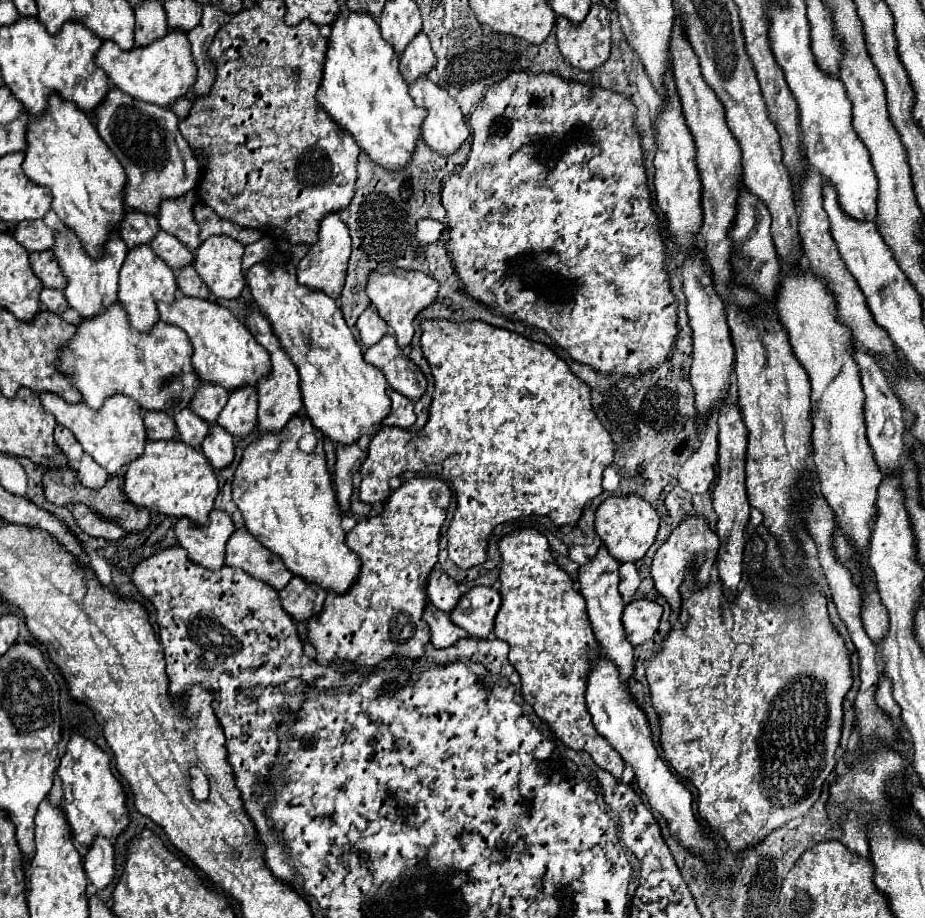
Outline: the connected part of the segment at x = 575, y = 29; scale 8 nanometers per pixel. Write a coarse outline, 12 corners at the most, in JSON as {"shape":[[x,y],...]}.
{"shape":[[591,5],[583,23],[557,17],[559,51],[575,69],[607,61],[607,7]]}

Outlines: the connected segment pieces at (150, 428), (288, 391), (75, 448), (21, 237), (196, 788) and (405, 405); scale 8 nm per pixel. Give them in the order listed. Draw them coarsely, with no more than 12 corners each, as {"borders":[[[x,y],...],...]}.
{"borders":[[[145,411],[147,439],[173,439],[175,421],[163,411]],[[253,309],[247,329],[271,357],[257,383],[259,431],[279,431],[303,407],[297,367]],[[55,427],[55,443],[71,463],[83,449],[67,427]],[[43,219],[17,223],[13,235],[29,253],[53,245]],[[197,767],[189,769],[191,789],[197,799],[209,795],[207,777]],[[387,389],[391,411],[383,425],[411,427],[413,401],[395,389]]]}

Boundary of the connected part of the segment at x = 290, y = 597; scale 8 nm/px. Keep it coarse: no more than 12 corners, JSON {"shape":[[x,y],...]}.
{"shape":[[303,577],[279,591],[283,609],[307,621],[325,601],[325,589]]}

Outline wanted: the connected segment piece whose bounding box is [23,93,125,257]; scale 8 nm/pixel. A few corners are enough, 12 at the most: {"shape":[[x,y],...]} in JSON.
{"shape":[[75,103],[27,115],[23,173],[99,257],[123,167]]}

